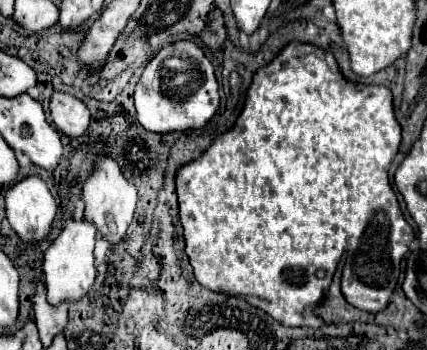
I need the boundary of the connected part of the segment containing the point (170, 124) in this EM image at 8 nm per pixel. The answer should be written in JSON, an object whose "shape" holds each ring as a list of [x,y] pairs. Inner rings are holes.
{"shape":[[[193,41],[161,47],[145,65],[135,85],[137,121],[151,133],[169,133],[203,127],[219,109],[219,85],[211,61]]]}

